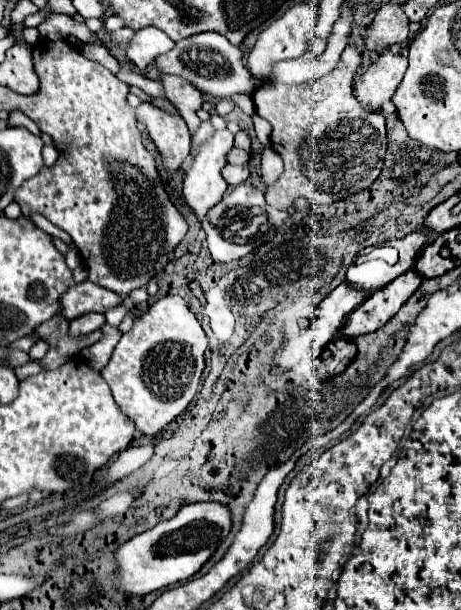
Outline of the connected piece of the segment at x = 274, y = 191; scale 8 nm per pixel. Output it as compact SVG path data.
M346 47L338 65L324 77L302 85L280 85L274 81L264 83L254 95L256 113L272 125L272 149L284 161L282 177L266 189L266 201L276 209L288 209L298 197L306 197L316 205L330 205L346 199L358 191L370 187L382 171L386 155L386 121L380 113L366 111L352 93L354 73L360 67L360 53L354 47Z

